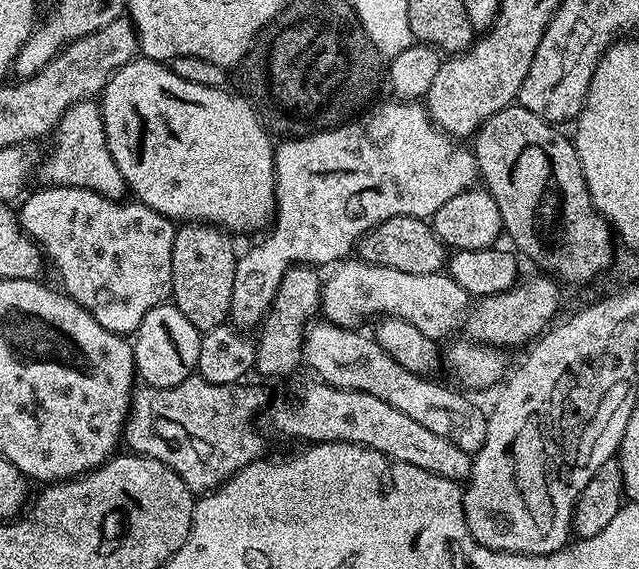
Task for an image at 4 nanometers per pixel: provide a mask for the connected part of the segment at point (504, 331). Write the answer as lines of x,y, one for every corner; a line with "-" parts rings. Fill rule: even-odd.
538,276
529,278
527,282
524,280
518,287
504,293
478,298
470,306
461,326
462,332
467,332
464,333
466,340
475,341
478,345
496,345
498,349
514,351
518,345
526,346
546,333
556,320
561,285
550,276

